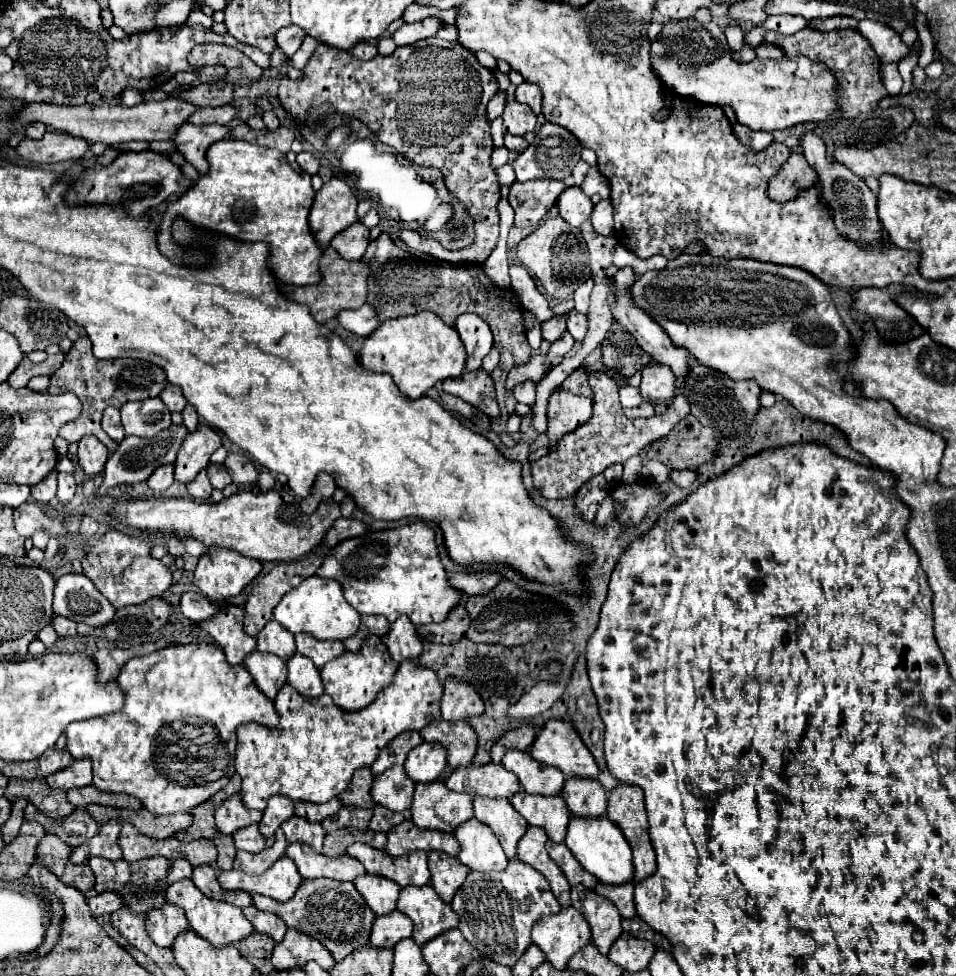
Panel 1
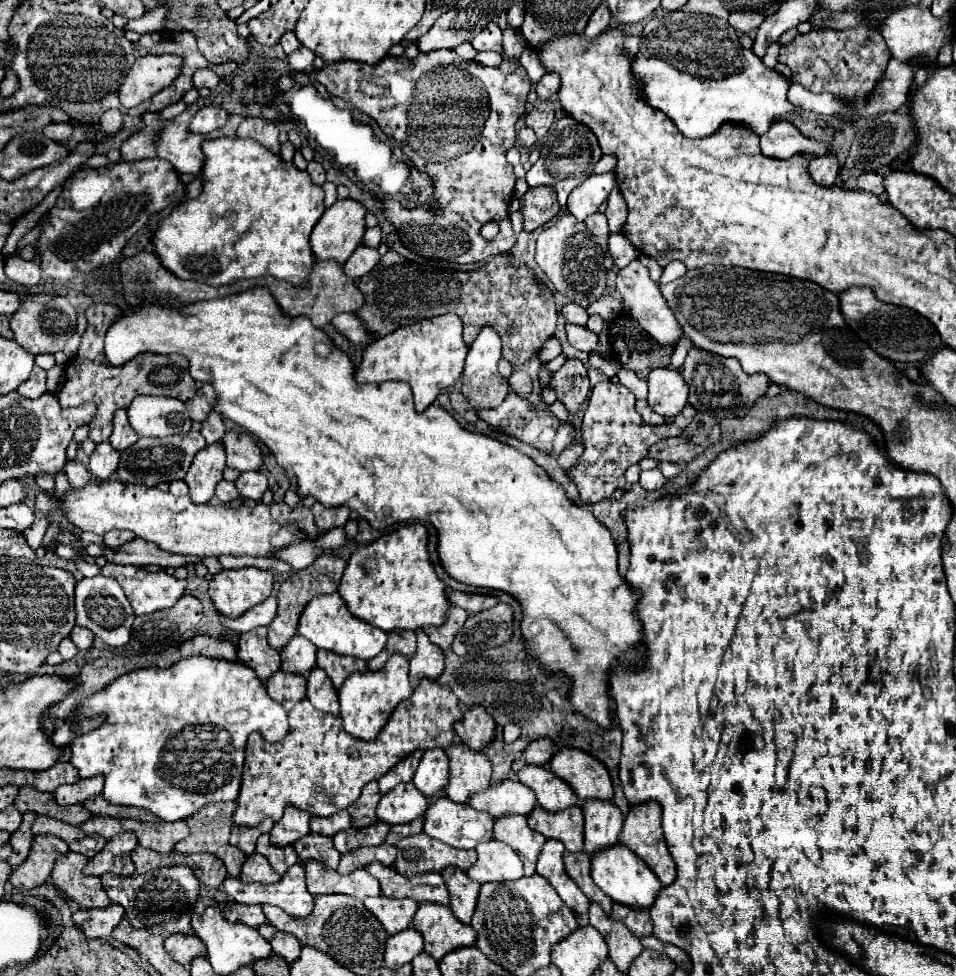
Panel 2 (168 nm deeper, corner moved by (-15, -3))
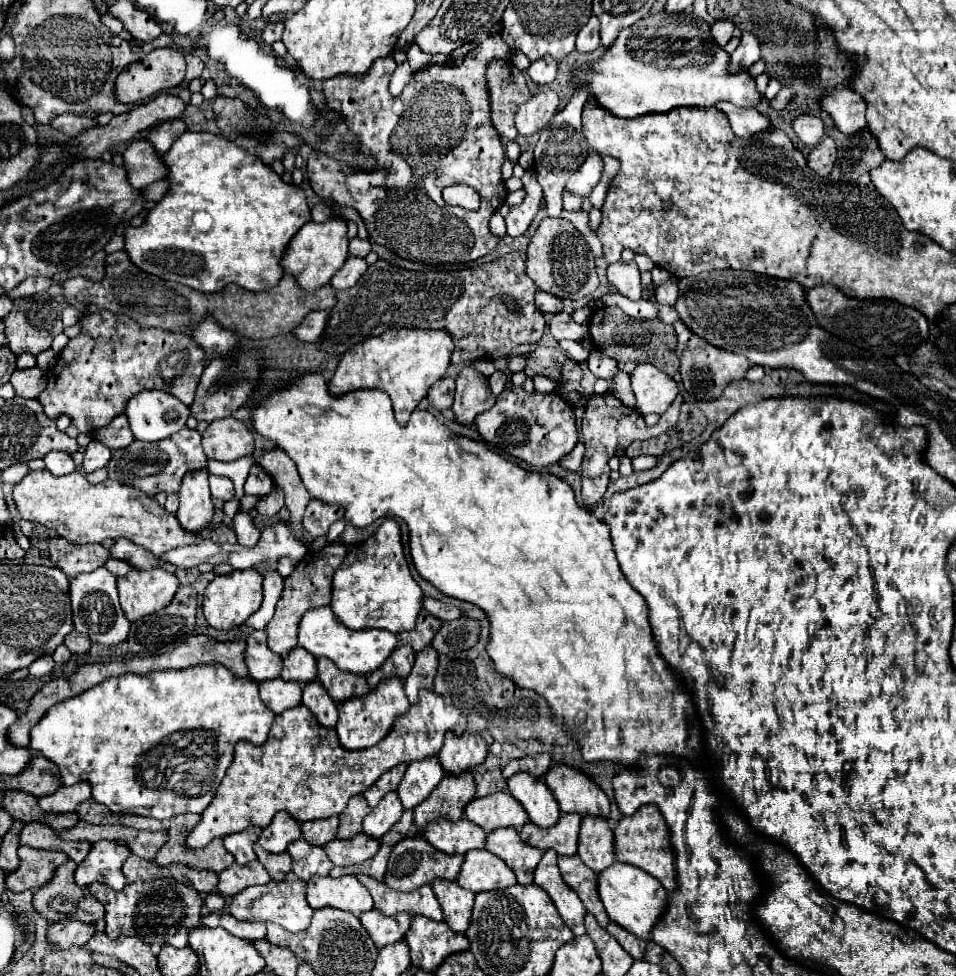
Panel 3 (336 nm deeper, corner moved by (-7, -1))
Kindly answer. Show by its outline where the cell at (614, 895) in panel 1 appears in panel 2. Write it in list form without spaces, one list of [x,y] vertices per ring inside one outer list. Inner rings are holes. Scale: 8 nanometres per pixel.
[[[613,903],[611,917],[621,919],[633,931],[635,937],[643,937],[643,935],[653,933],[649,911],[627,911],[627,907],[619,907],[619,903]]]

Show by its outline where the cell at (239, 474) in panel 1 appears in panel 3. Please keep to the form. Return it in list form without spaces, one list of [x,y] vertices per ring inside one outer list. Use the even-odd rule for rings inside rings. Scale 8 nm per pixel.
[[[219,419],[203,433],[203,451],[207,459],[235,461],[253,453],[253,435],[239,419]]]

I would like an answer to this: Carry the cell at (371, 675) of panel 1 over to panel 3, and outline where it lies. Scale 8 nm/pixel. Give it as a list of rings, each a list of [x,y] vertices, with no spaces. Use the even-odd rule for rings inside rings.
[[[391,677],[383,681],[375,691],[371,691],[367,697],[355,697],[351,701],[345,701],[339,707],[339,723],[337,723],[337,737],[339,745],[349,751],[361,751],[377,745],[395,725],[395,719],[407,713],[411,707],[407,701],[407,695],[403,691],[403,683],[399,677]]]

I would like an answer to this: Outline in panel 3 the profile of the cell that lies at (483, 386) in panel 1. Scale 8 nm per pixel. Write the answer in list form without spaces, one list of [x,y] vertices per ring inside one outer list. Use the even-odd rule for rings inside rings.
[[[507,385],[507,389],[503,389],[503,393],[497,397],[497,403],[487,413],[475,417],[475,425],[489,445],[535,467],[559,463],[559,459],[577,445],[575,411],[555,391],[527,393],[523,387]]]

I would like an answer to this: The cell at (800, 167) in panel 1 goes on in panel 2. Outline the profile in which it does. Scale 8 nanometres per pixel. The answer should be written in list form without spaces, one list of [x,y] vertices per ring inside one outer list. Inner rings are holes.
[[[835,155],[815,157],[809,161],[809,175],[817,185],[831,187],[837,179],[837,173],[839,173],[839,163]]]

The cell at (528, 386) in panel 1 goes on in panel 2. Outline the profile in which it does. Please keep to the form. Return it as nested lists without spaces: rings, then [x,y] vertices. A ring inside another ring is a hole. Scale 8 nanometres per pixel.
[[[513,371],[513,375],[509,377],[509,385],[513,387],[513,391],[521,397],[529,397],[533,393],[533,385],[531,385],[531,377],[525,371]]]

